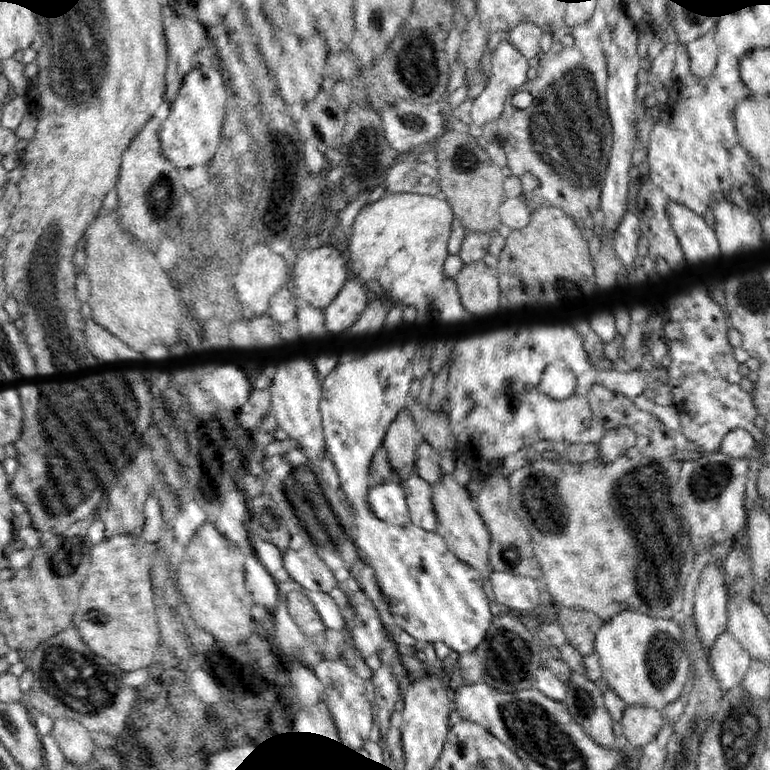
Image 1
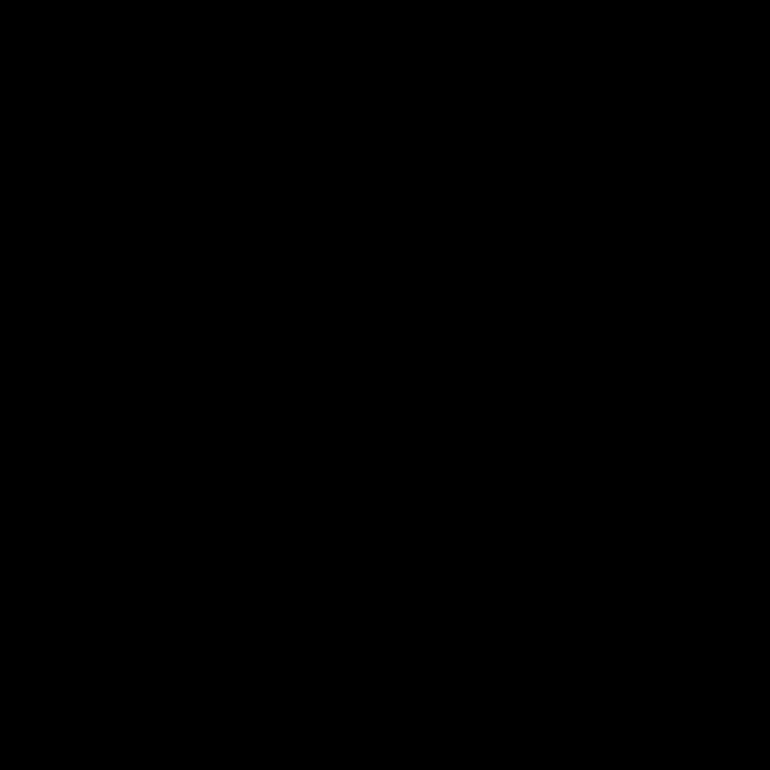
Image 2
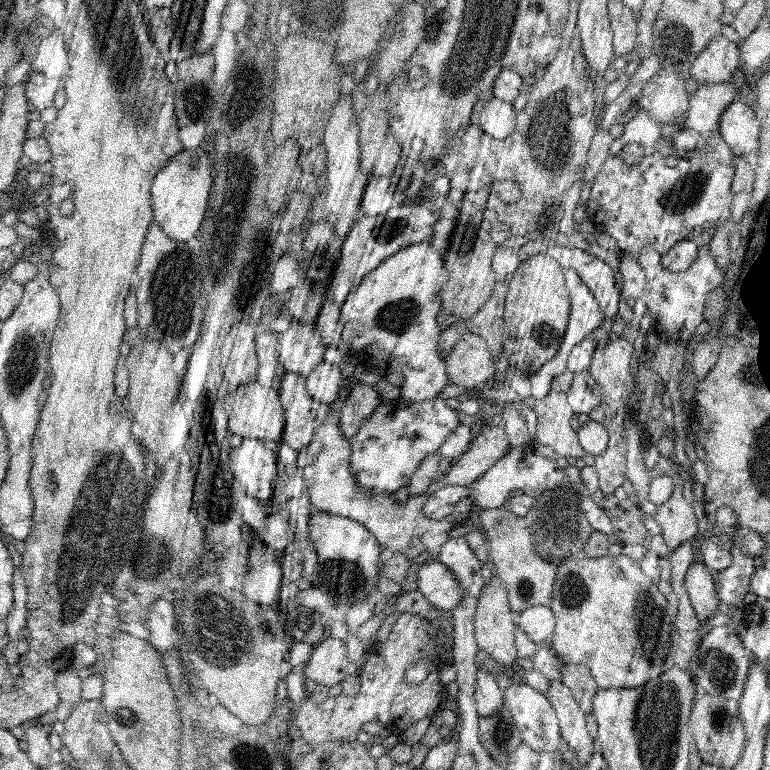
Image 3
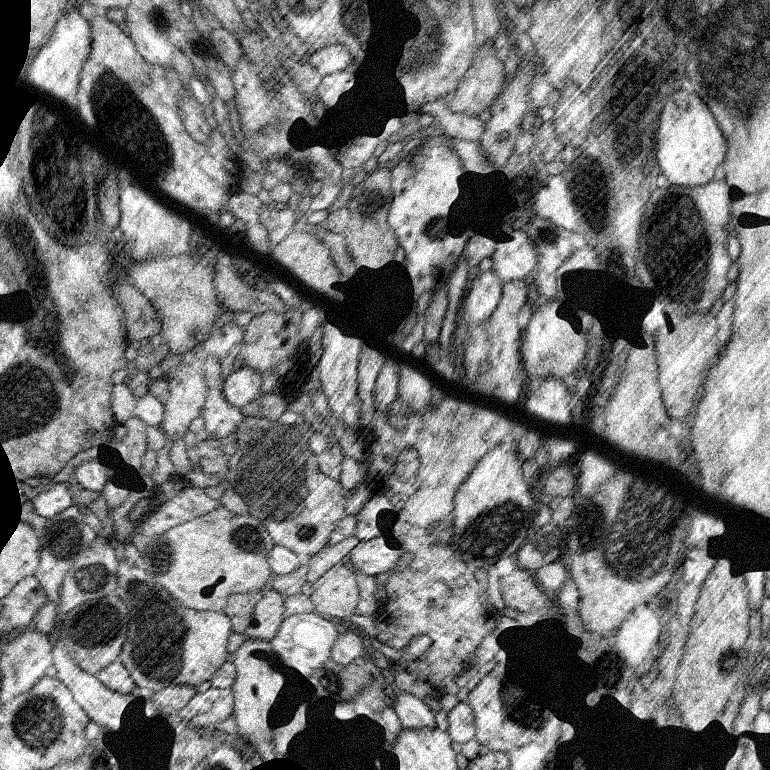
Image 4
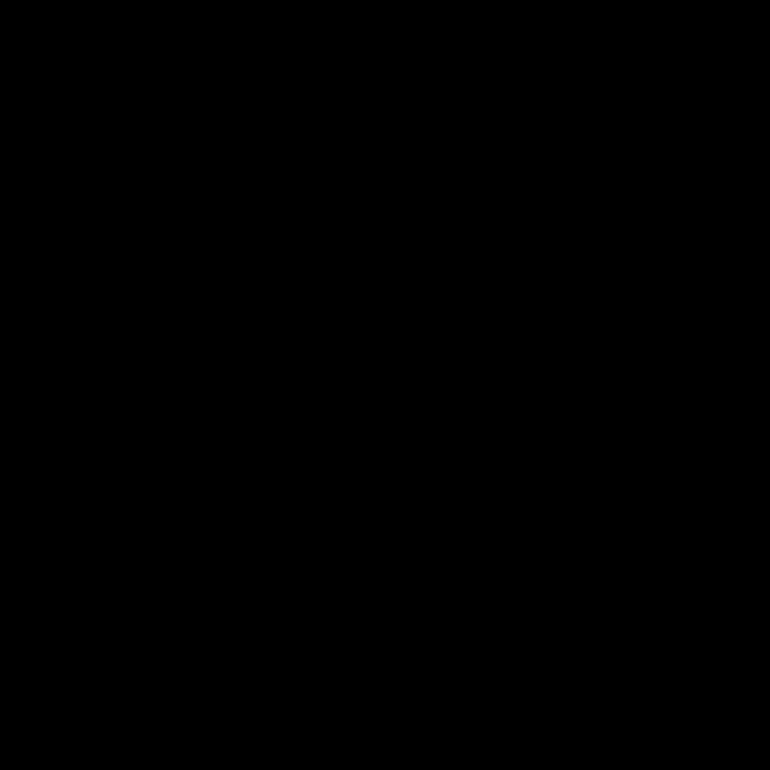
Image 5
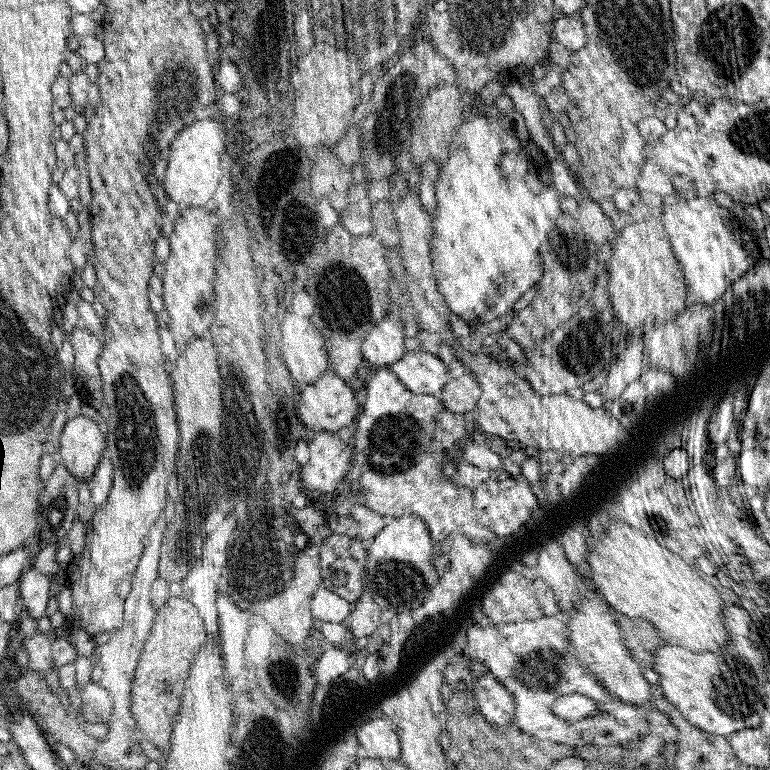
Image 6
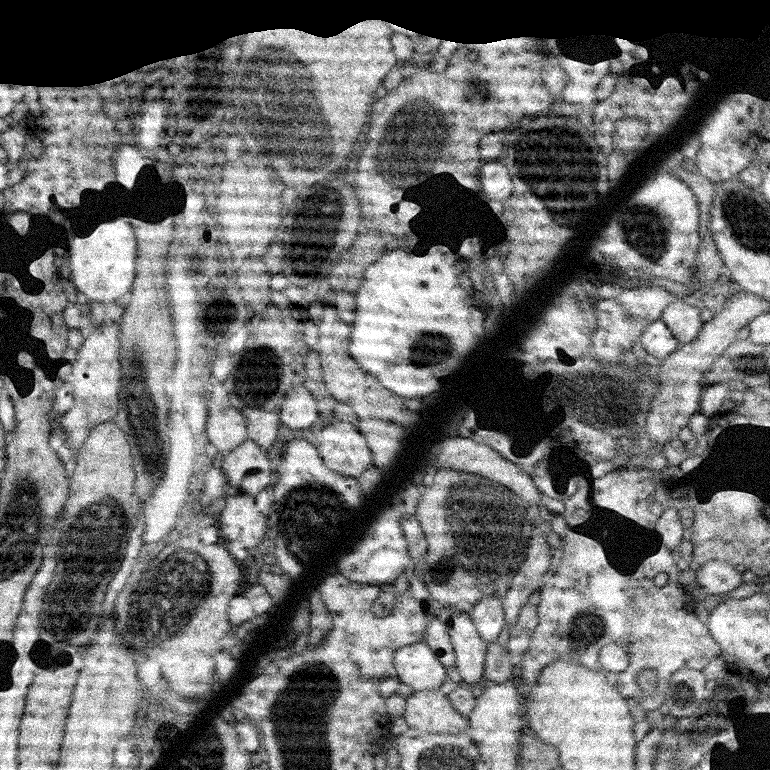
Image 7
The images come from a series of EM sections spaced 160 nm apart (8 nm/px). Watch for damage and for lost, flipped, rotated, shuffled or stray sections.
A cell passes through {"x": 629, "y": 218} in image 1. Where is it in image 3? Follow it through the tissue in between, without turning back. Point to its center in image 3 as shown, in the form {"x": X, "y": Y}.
{"x": 602, "y": 282}

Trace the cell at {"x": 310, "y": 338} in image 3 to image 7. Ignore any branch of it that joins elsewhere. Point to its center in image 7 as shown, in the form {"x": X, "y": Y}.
{"x": 299, "y": 412}

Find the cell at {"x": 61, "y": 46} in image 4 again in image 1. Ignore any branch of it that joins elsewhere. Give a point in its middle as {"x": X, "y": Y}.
{"x": 764, "y": 72}

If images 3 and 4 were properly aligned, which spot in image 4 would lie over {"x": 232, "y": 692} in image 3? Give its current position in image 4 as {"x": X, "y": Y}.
{"x": 629, "y": 612}

